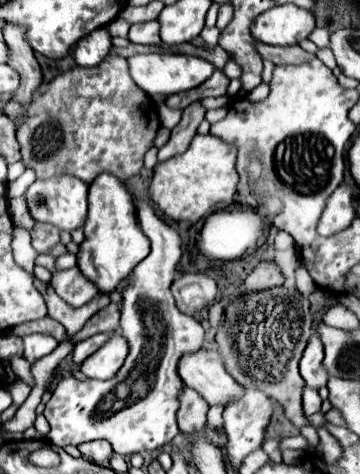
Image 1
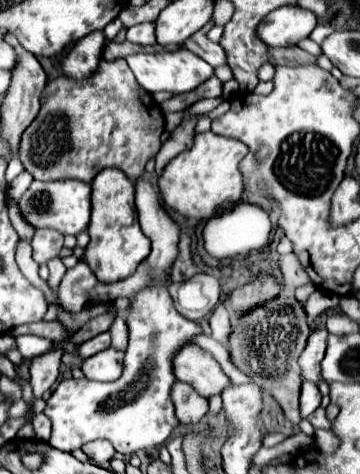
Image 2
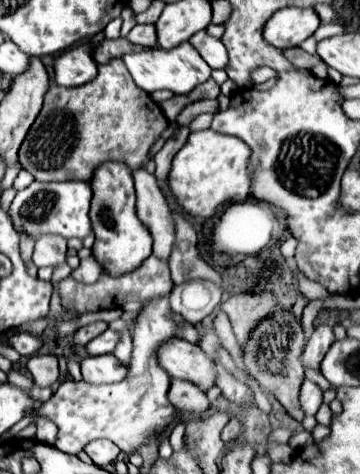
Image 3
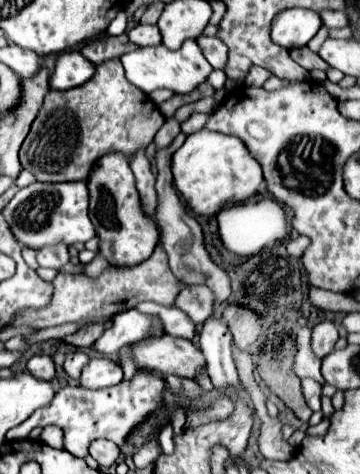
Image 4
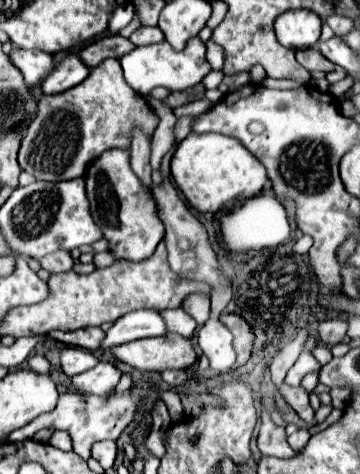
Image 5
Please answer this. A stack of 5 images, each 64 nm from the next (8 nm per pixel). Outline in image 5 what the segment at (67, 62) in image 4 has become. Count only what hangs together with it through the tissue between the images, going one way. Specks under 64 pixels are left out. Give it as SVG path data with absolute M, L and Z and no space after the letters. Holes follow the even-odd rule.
M76 54L64 58L50 76L46 76L40 84L42 94L60 94L76 84L80 84L86 76L88 76L88 68L84 68L84 64L80 64L80 58Z

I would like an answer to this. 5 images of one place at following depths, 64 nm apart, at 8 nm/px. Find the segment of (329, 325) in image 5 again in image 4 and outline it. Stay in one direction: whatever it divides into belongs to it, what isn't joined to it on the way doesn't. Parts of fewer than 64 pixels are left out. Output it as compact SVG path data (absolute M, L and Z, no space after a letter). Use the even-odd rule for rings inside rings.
M320 322L312 330L312 350L318 358L328 356L334 350L334 344L338 340L340 326L334 322Z

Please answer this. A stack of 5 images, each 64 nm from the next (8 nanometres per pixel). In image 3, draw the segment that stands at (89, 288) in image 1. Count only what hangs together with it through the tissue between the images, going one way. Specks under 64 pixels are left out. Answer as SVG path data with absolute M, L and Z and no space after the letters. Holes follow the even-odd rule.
M84 258L84 260L80 260L80 266L72 272L80 282L86 282L86 284L94 284L98 278L100 278L100 274L102 274L102 266L100 266L100 262L96 260L96 258Z

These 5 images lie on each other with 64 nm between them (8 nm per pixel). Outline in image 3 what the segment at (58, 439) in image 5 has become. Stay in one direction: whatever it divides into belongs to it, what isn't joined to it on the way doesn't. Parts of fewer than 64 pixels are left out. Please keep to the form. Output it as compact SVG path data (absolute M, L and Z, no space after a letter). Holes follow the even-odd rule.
M26 410L26 416L32 416L34 418L34 424L38 426L38 432L36 432L36 440L44 442L44 444L52 444L56 442L56 436L58 436L58 428L54 422L46 420L42 416L36 416L34 410Z

